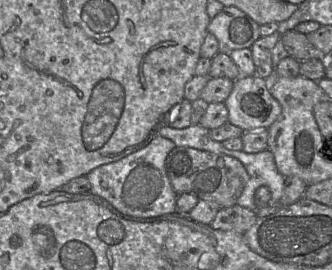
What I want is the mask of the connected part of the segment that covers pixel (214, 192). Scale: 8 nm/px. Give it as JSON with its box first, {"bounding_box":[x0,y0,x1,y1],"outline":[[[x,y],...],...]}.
{"bounding_box":[165,146,249,208],"outline":[[[175,146],[169,152],[165,168],[171,186],[177,195],[193,193],[200,200],[215,202],[221,208],[237,204],[249,179],[246,168],[238,159],[186,146]]]}

